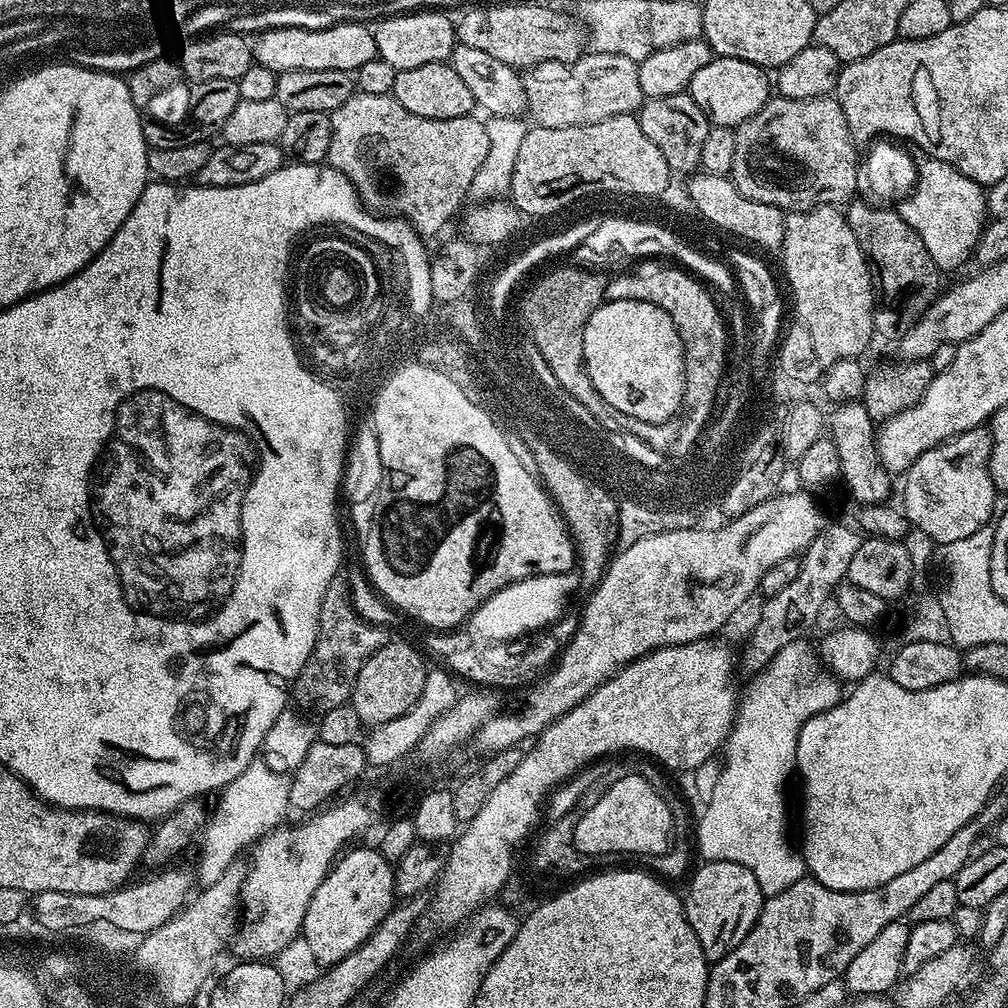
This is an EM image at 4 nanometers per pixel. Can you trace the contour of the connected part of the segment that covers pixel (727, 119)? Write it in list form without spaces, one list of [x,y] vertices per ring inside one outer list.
[[[722,56],[712,59],[698,70],[698,74],[694,74],[688,92],[715,127],[735,128],[758,114],[758,110],[762,110],[764,103],[770,99],[770,76],[759,64]]]

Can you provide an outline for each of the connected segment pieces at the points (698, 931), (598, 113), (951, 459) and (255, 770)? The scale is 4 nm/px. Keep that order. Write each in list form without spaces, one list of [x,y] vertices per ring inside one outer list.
[[[709,860],[692,876],[688,893],[683,893],[684,913],[710,962],[726,958],[751,934],[764,908],[765,894],[758,886],[758,878],[738,866],[738,862]]]
[[[592,52],[585,54],[572,64],[560,62],[544,62],[523,73],[524,94],[528,107],[527,115],[532,115],[537,125],[542,128],[569,128],[570,126],[586,126],[594,122],[602,122],[618,114],[636,114],[645,101],[642,85],[638,82],[638,63],[635,60],[618,54],[602,54]]]
[[[984,426],[953,436],[936,448],[926,450],[926,454],[917,458],[903,477],[902,507],[909,525],[929,536],[936,546],[967,538],[986,526],[997,511],[998,499],[988,469],[991,453],[992,433]]]
[[[257,758],[248,764],[234,782],[221,791],[218,798],[220,800],[215,810],[213,808],[211,811],[200,838],[201,885],[218,882],[226,873],[226,868],[238,860],[240,850],[248,845],[251,847],[255,843],[256,835],[283,821],[280,819],[291,809],[291,789],[291,779],[287,775],[274,773],[262,758]]]

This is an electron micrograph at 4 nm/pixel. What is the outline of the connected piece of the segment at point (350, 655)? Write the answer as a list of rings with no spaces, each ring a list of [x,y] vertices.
[[[336,575],[322,598],[314,650],[290,688],[291,699],[297,704],[295,707],[305,713],[323,714],[348,704],[362,666],[366,666],[368,659],[389,642],[390,635],[388,636],[386,629],[379,628],[376,624],[367,624],[356,613],[356,608],[348,597],[347,582],[343,580],[343,575]]]

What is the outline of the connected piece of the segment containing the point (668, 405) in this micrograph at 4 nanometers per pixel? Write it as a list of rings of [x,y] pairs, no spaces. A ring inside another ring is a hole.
[[[609,300],[599,307],[593,308],[590,318],[584,327],[584,364],[588,367],[590,382],[596,387],[601,399],[608,404],[613,413],[620,415],[621,412],[624,416],[632,416],[631,419],[633,421],[641,420],[647,424],[668,424],[671,421],[671,416],[676,411],[681,411],[684,403],[684,343],[670,318],[670,314],[666,314],[666,310],[662,310],[650,302],[642,302],[641,300]]]

